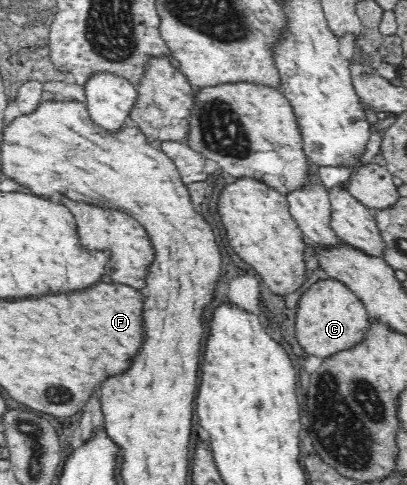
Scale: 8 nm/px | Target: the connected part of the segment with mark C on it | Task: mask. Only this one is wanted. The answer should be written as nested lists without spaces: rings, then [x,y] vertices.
[[[324,276],[301,294],[295,317],[295,332],[299,344],[307,354],[326,359],[362,341],[370,320],[364,302],[347,285]]]

